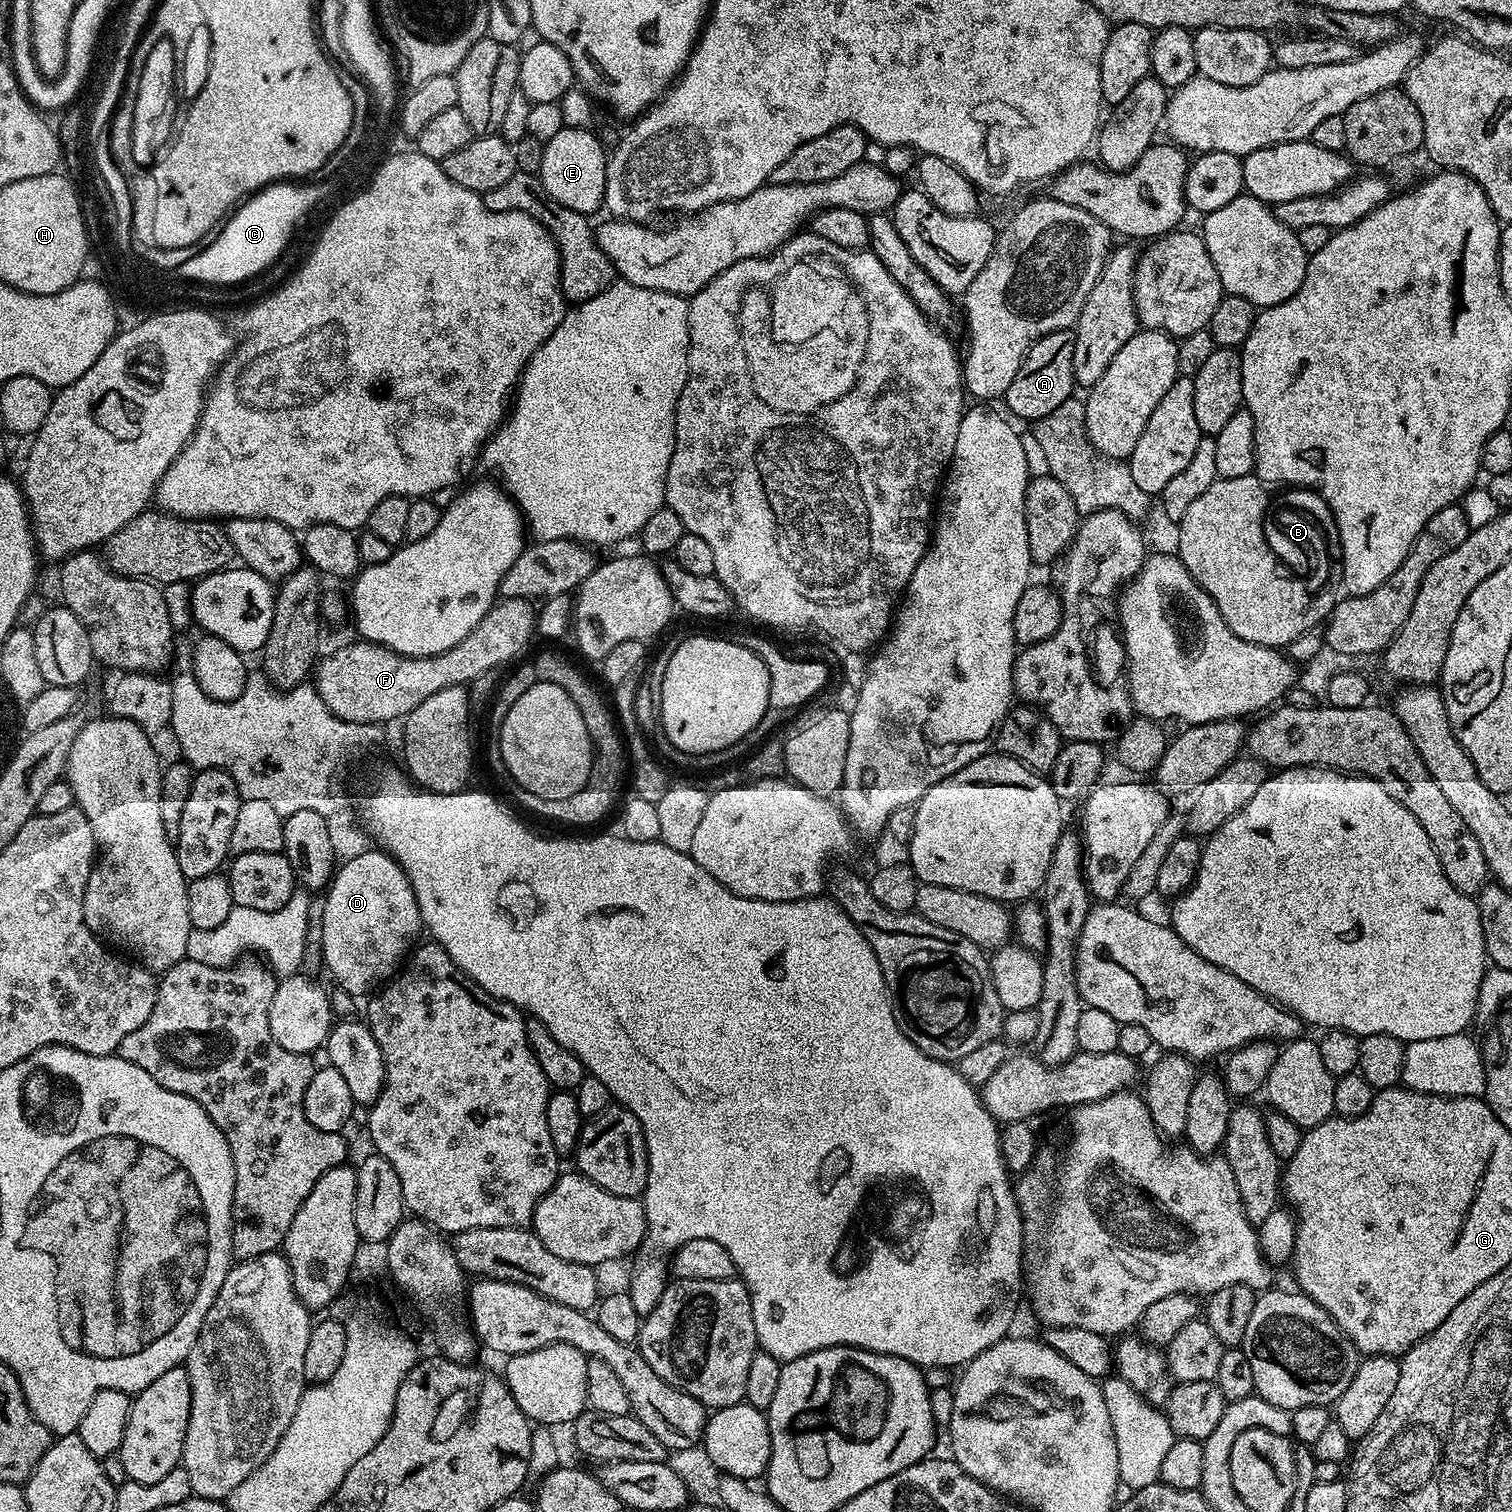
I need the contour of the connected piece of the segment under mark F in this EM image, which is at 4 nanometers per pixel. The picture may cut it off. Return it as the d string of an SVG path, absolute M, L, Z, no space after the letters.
M501 599L493 604L492 609L450 650L446 650L437 656L403 656L394 650L385 648L382 644L369 644L367 642L355 642L332 652L328 657L321 659L314 668L314 687L321 696L325 706L340 720L354 723L376 723L387 725L388 720L403 721L417 706L426 702L430 694L438 694L438 690L446 690L450 686L459 684L467 686L471 684L478 674L499 669L499 664L507 660L515 661L520 651L531 642L536 632L537 609L531 600Z

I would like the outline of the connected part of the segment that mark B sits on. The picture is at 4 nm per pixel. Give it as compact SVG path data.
M1299 486L1291 490L1284 490L1280 497L1273 499L1264 514L1264 533L1270 550L1279 558L1281 564L1289 572L1306 581L1307 587L1316 590L1319 584L1328 580L1328 551L1339 549L1340 535L1336 529L1336 523L1332 520L1332 511L1326 506L1326 502L1317 493Z

